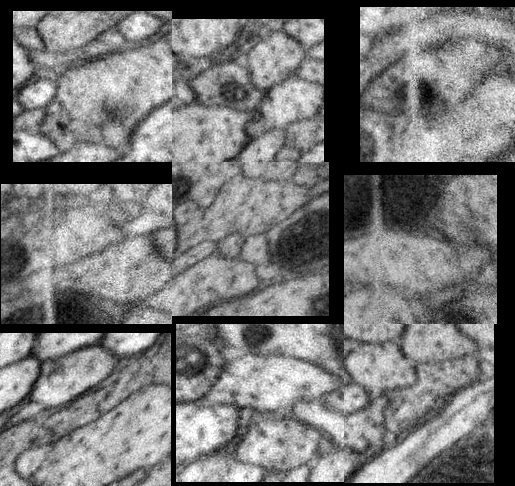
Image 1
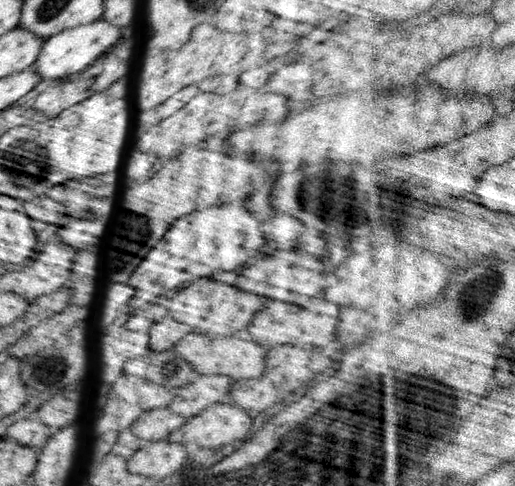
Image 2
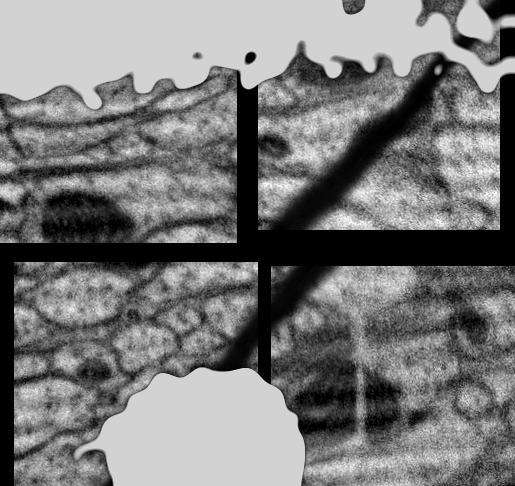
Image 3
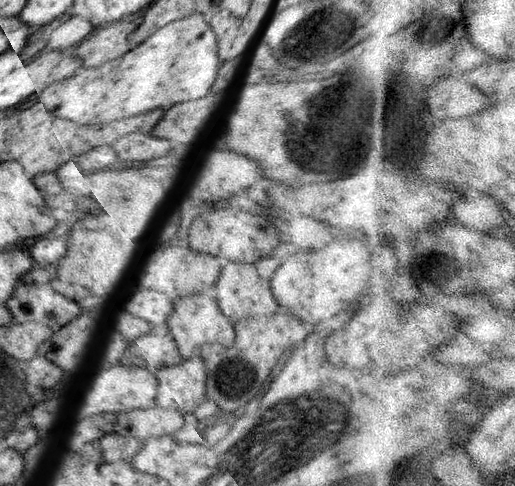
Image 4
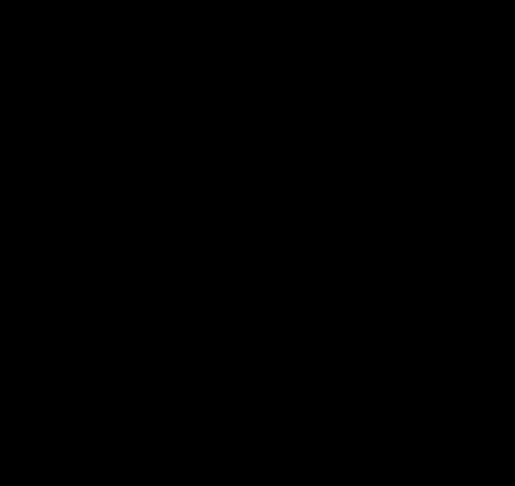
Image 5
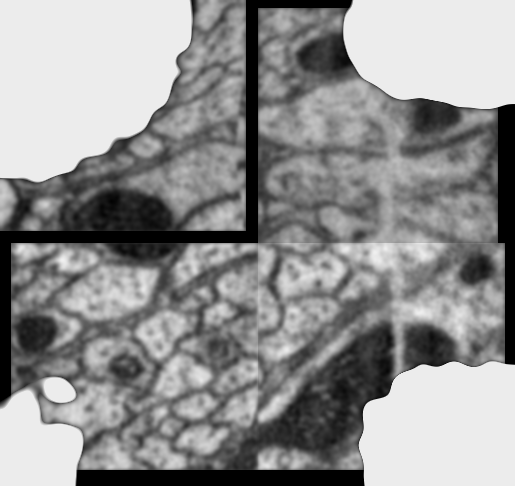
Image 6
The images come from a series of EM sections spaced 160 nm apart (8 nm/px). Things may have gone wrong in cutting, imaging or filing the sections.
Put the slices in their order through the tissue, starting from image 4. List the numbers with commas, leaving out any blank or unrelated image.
4, 1, 3, 6, 2

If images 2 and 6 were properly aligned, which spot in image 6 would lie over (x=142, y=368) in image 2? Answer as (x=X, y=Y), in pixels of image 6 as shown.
(x=192, y=346)

